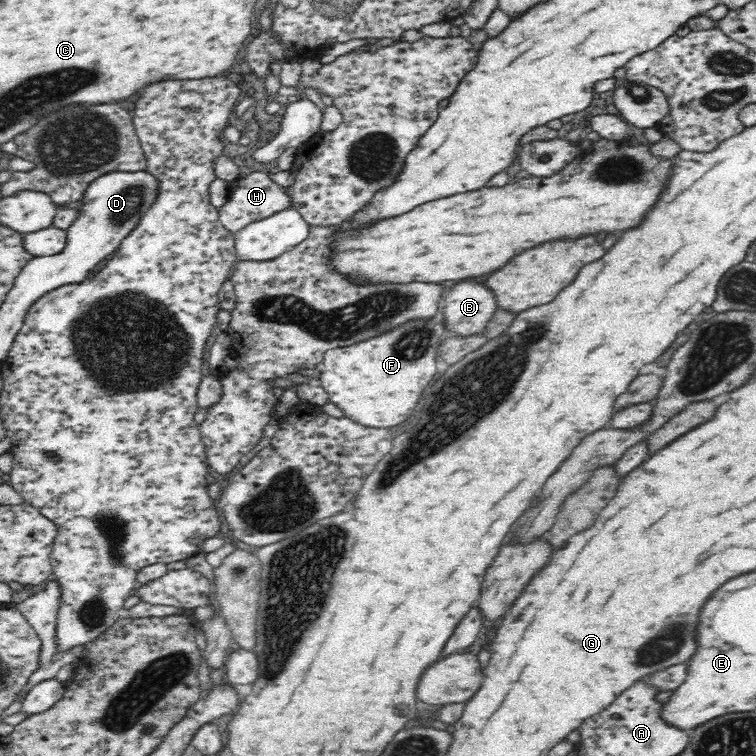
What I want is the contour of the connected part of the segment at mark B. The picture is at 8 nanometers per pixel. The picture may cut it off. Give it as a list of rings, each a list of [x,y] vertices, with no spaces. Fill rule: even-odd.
[[[474,280],[452,285],[444,295],[444,302],[446,333],[462,338],[482,333],[498,310],[493,292]]]

